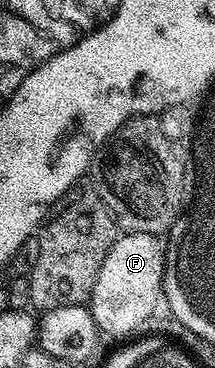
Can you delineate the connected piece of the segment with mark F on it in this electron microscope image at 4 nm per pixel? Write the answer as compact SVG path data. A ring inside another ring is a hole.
M127 232L111 246L99 274L95 278L93 294L87 307L93 313L98 333L113 338L119 332L127 332L134 325L146 327L150 323L157 303L163 300L162 284L165 272L165 250L156 235L147 232Z

